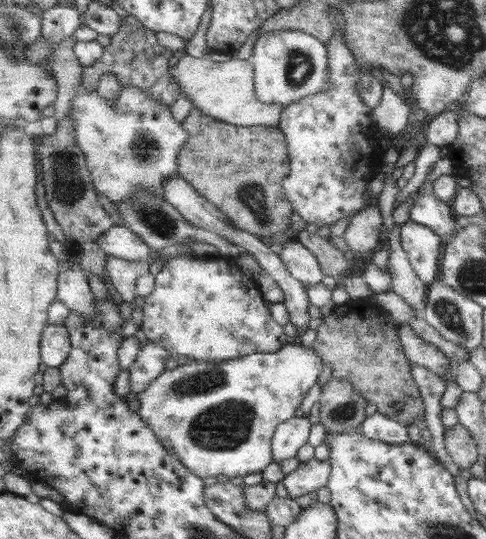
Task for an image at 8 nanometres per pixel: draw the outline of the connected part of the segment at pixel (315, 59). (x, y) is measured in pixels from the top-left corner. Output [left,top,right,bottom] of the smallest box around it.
[249,31,330,108]

